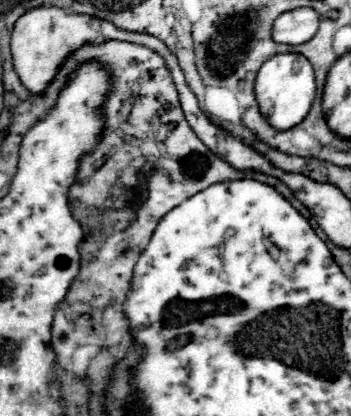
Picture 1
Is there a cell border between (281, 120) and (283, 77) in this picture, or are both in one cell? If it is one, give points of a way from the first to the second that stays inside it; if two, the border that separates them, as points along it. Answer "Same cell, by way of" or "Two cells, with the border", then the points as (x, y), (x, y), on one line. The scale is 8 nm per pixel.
Same cell, by way of (289, 99)

